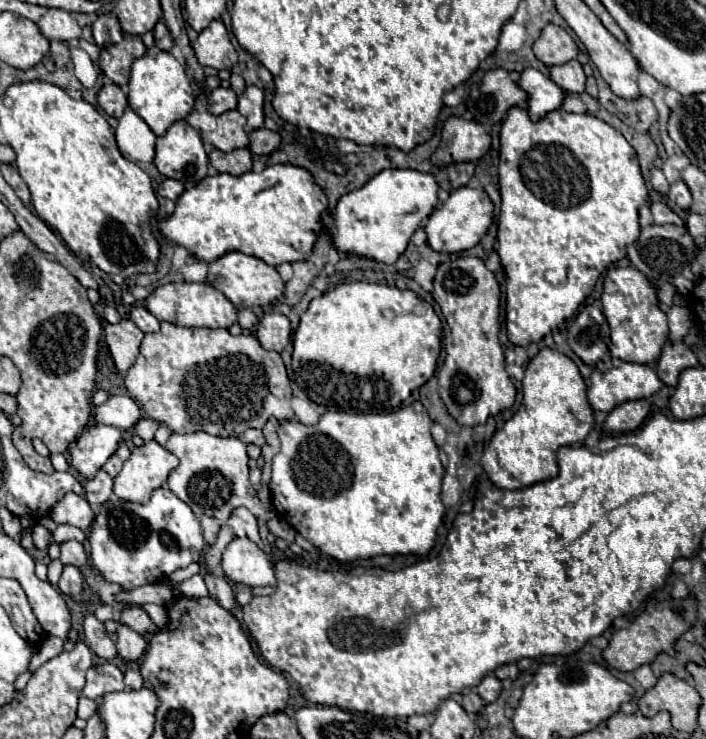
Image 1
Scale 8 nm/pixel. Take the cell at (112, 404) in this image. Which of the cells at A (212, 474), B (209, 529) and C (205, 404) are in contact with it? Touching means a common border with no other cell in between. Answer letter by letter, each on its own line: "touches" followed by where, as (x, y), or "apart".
A: apart
B: apart
C: touches (137, 403)

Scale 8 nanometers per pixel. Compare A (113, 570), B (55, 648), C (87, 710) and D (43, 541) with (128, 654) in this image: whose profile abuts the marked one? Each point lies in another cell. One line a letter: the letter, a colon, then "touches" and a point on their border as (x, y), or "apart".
A: apart
B: apart
C: apart
D: apart

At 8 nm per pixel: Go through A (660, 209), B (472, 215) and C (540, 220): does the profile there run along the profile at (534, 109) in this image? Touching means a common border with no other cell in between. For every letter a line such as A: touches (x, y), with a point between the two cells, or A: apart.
A: apart
B: apart
C: touches (541, 118)

